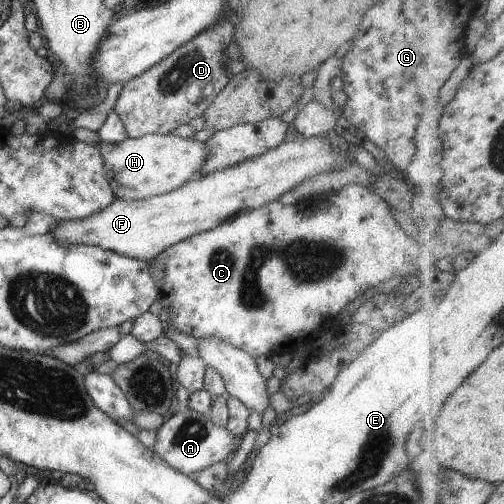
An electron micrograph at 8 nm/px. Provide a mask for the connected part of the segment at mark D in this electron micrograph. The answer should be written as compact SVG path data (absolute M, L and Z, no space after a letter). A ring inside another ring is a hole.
M232 15L225 17L198 32L185 44L174 48L169 56L123 84L114 102L114 111L129 138L164 135L203 114L230 79L229 73L225 72L228 58L223 56L223 50L232 40L231 18Z

